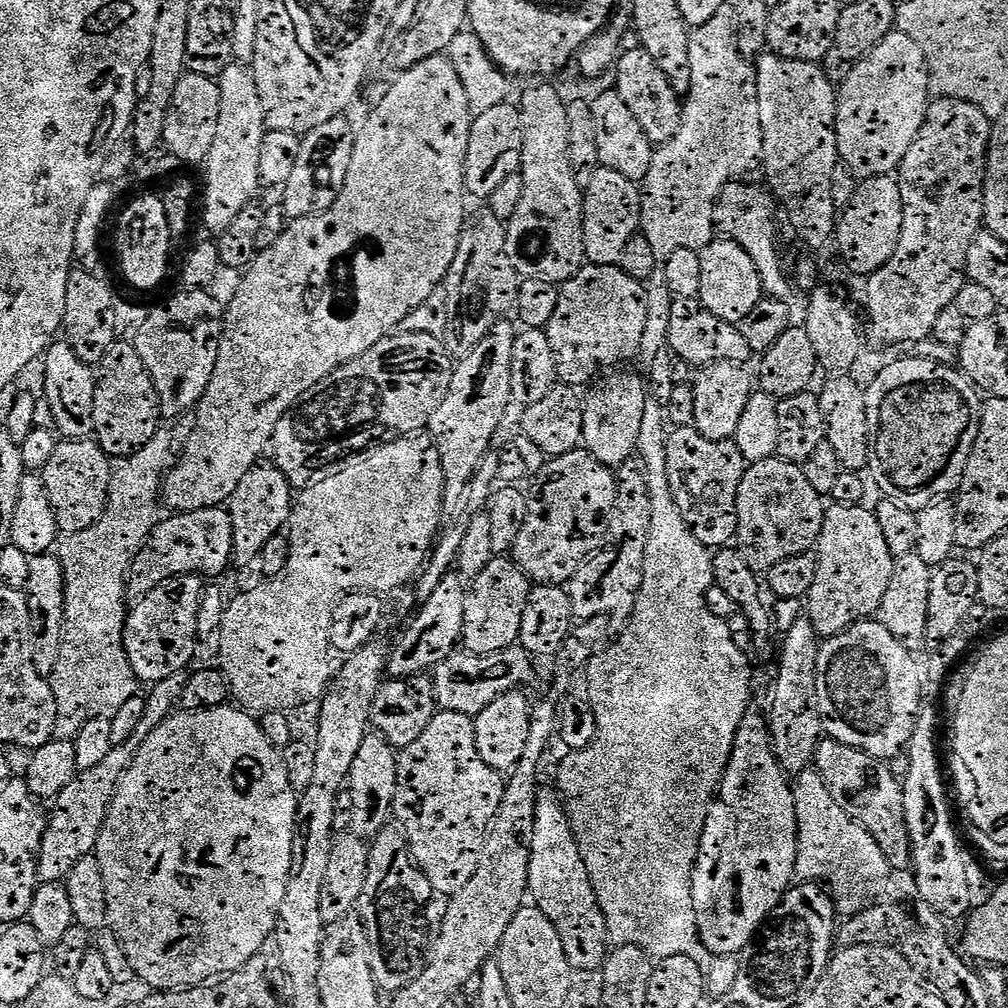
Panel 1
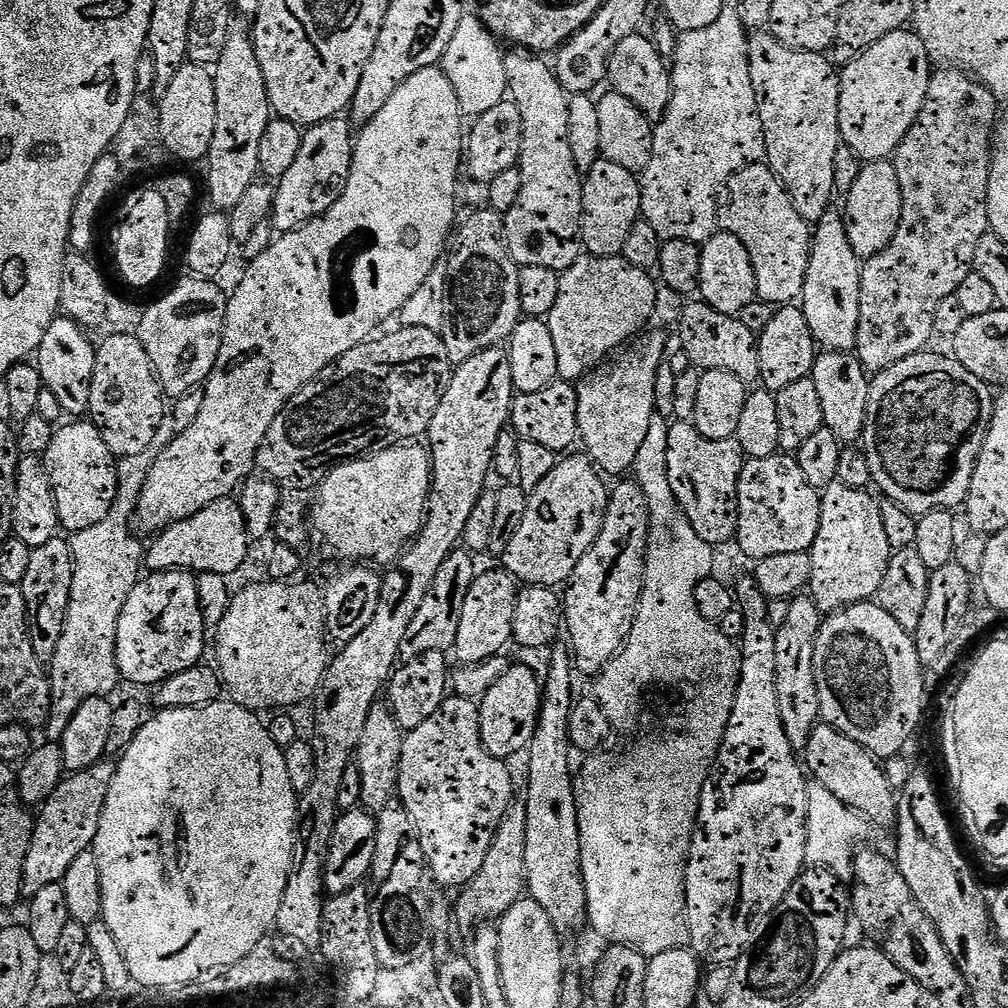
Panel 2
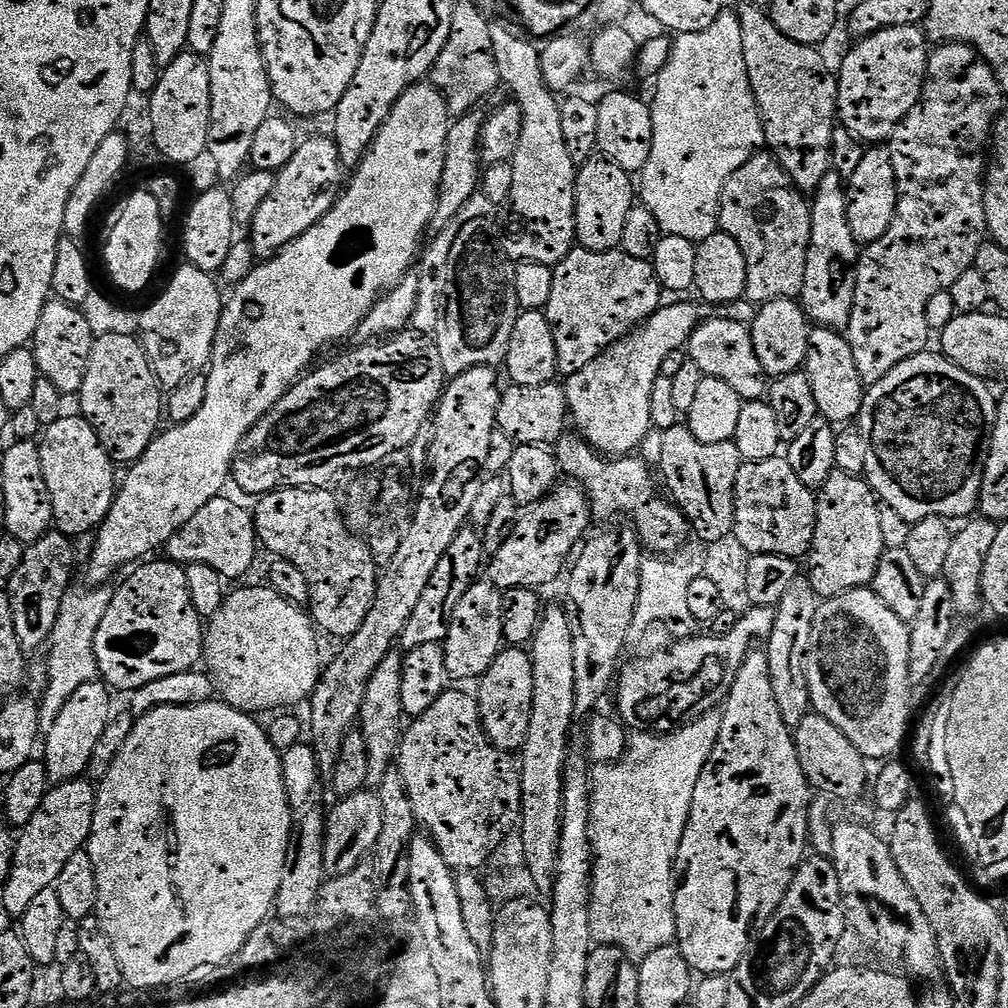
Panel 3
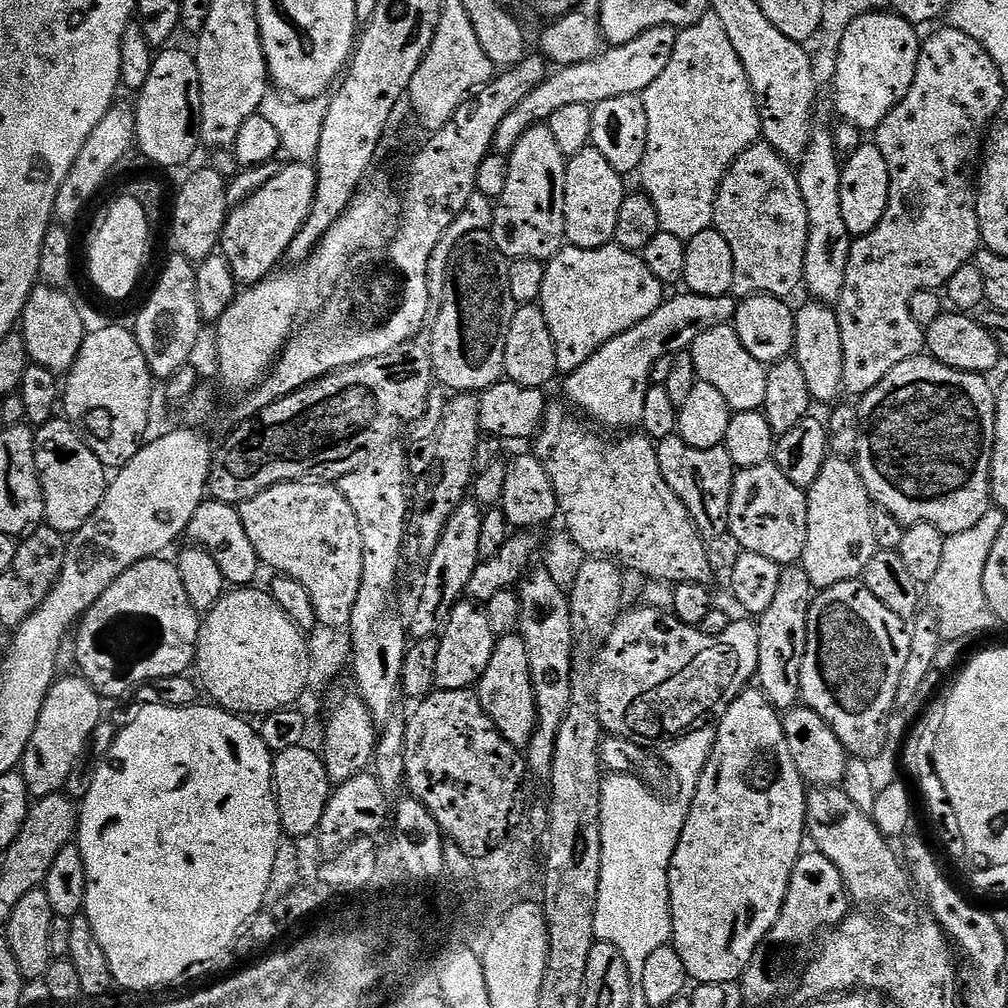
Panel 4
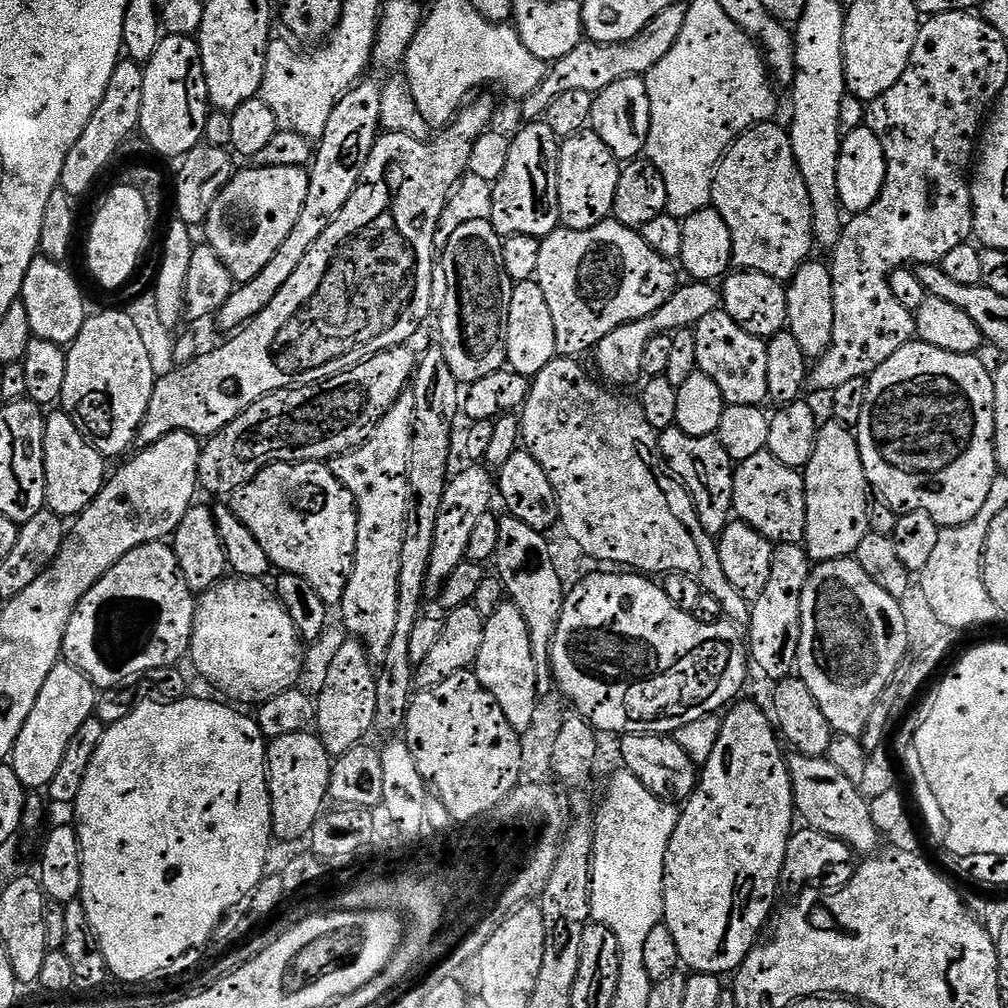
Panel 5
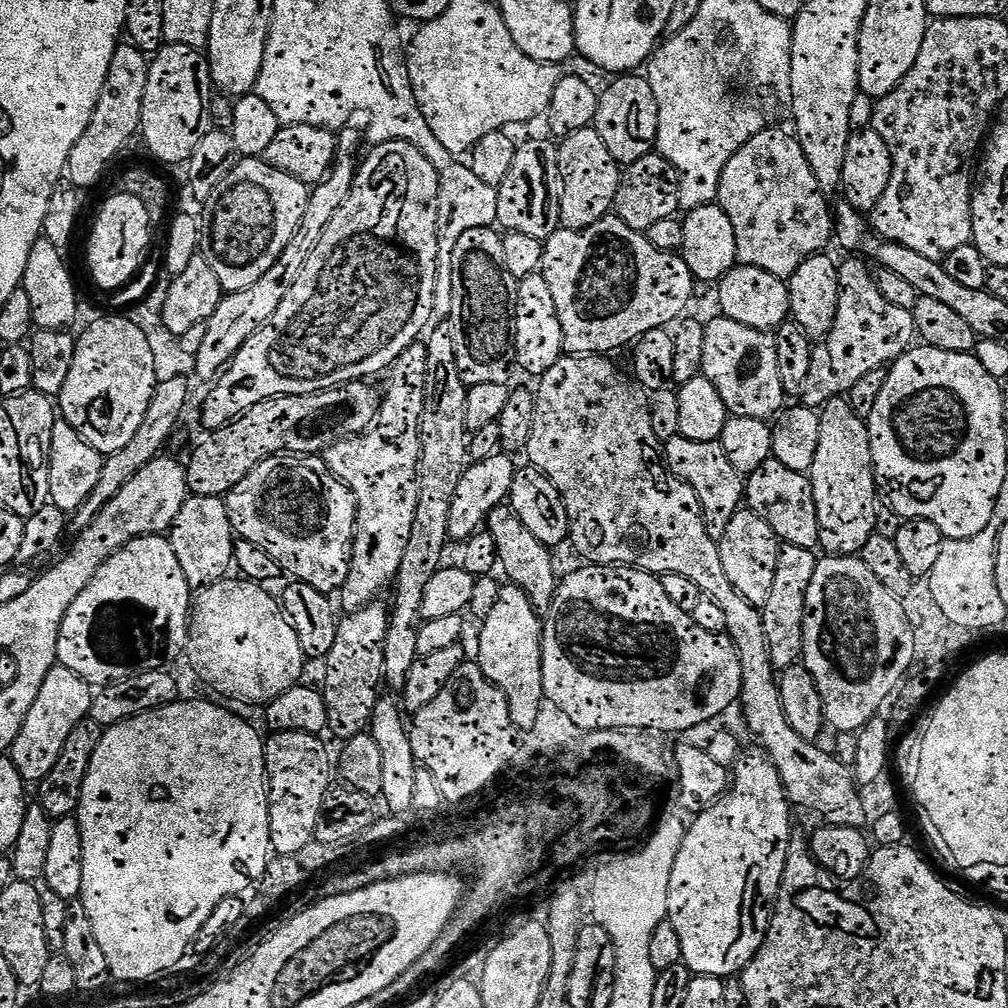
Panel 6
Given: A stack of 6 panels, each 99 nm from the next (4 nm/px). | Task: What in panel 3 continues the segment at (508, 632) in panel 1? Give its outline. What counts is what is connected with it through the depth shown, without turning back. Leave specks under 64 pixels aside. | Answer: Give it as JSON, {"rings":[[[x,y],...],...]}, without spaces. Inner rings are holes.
{"rings":[[[480,578],[472,583],[470,590],[462,594],[462,602],[454,609],[448,627],[448,637],[444,639],[446,670],[453,681],[472,680],[484,675],[505,643],[503,620],[505,593],[492,583],[491,579]]]}

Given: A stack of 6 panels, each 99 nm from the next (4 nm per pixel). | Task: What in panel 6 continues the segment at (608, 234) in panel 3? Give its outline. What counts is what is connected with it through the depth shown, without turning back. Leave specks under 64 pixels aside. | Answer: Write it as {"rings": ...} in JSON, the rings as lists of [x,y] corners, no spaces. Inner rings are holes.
{"rings":[[[589,126],[571,132],[563,137],[560,144],[560,184],[558,203],[560,223],[566,228],[585,228],[609,215],[613,207],[616,191],[620,185],[621,165],[606,150],[606,142]]]}

